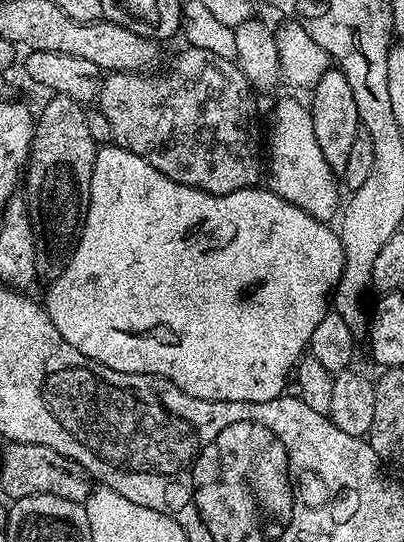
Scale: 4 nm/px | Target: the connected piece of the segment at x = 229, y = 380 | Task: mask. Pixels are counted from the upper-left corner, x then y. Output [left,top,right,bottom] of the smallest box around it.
[46,146,344,402]

